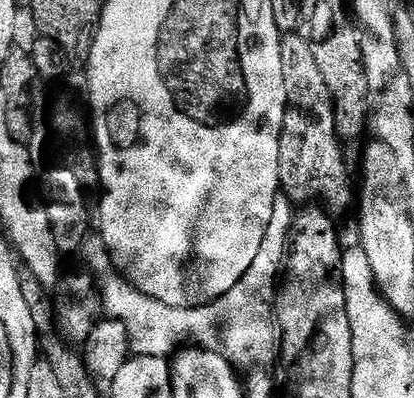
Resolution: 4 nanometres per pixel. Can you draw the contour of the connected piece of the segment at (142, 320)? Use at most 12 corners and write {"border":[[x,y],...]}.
{"border":[[264,244],[215,302],[169,308],[118,270],[103,309],[131,354],[199,346],[243,372],[281,350],[277,279],[286,245]]}

